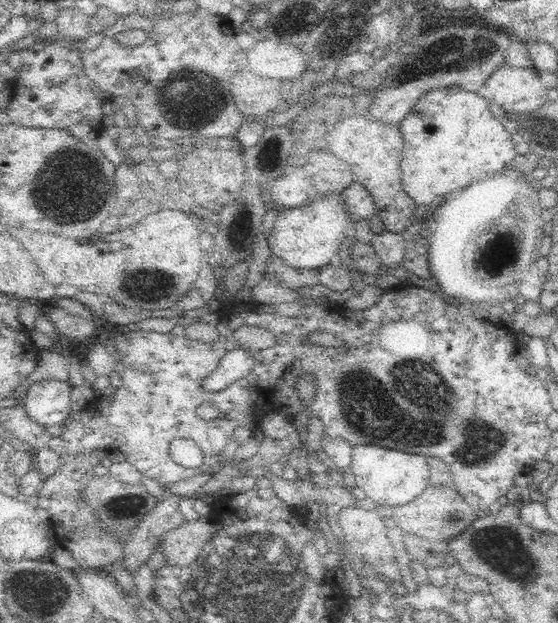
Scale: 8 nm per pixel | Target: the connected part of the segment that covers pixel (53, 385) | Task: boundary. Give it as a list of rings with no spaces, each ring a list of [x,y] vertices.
[[[45,379],[29,386],[23,407],[33,422],[46,428],[61,425],[72,411],[68,382]]]

